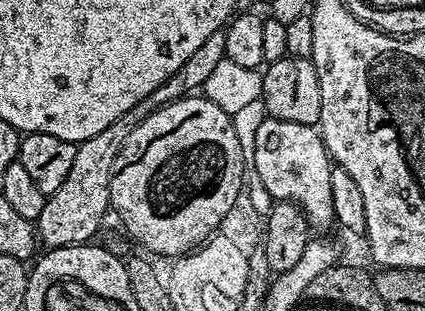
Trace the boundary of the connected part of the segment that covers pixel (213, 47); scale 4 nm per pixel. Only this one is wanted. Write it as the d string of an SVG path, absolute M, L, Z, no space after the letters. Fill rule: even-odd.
M225 30L212 33L212 37L208 37L208 41L204 41L204 45L200 45L200 49L196 49L196 53L192 53L192 57L188 57L188 61L184 61L184 65L180 65L180 69L176 69L176 73L172 73L168 81L164 81L164 85L152 89L152 93L148 93L144 101L132 105L132 109L128 109L124 117L116 117L116 121L112 121L108 129L103 129L101 133L96 133L96 137L88 137L88 141L77 144L71 172L56 193L47 196L44 209L36 220L36 233L41 244L43 241L47 248L68 247L89 243L95 238L93 235L102 227L102 218L105 217L106 211L108 215L111 210L110 182L115 172L116 157L120 149L124 149L132 129L136 129L140 121L144 121L161 107L175 103L177 99L184 99L201 89L204 81L208 81L208 76L216 70L216 65L220 65L220 61L226 58L225 36Z

